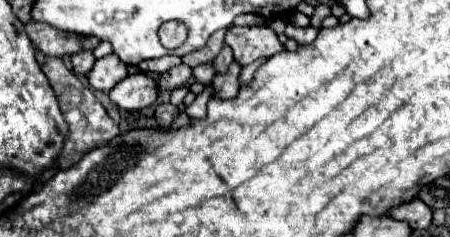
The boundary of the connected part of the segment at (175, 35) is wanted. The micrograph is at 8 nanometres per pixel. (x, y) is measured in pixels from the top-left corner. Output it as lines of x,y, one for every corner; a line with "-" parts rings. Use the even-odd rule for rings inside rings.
166,21
160,27
158,35
160,35
160,43
164,47
180,47
188,37
188,29
184,29
182,21

